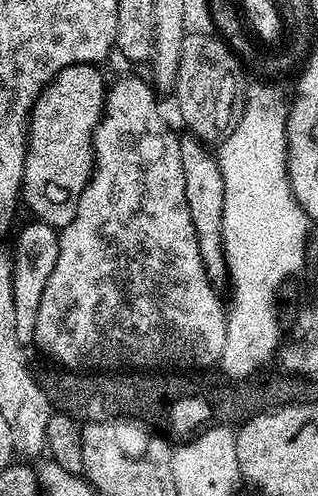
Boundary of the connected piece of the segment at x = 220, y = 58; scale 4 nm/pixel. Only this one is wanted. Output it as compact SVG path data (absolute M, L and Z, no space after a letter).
M216 33L207 35L186 34L183 40L183 52L179 56L177 73L177 106L181 109L181 118L186 122L188 133L206 144L220 144L235 132L235 124L245 111L247 81L241 71L242 59Z

